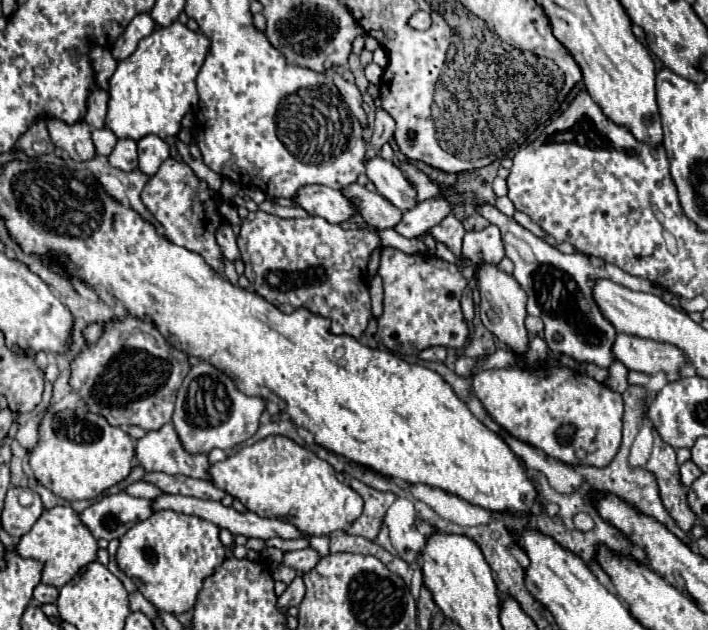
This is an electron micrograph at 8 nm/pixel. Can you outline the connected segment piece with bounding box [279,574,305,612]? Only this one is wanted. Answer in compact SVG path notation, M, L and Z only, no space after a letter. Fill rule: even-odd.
M297 574L297 578L289 584L289 588L279 596L279 608L285 612L293 606L299 606L305 598L305 584L303 584L303 576Z

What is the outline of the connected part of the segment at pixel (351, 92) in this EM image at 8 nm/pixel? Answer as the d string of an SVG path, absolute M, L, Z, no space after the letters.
M325 70L325 74L333 80L333 84L339 88L339 92L341 92L341 96L343 96L343 100L345 100L345 104L351 108L351 112L359 118L359 122L361 124L365 124L365 112L363 112L363 98L361 98L361 92L359 92L359 88L355 86L355 84L351 84L351 82L347 82L339 72L335 72L335 70Z

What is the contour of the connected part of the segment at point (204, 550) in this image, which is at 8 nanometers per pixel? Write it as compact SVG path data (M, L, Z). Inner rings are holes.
M173 510L153 512L145 522L135 524L119 542L117 564L141 590L141 594L161 612L181 614L193 608L203 586L203 578L225 560L225 546L219 540L219 528L197 516L177 514Z

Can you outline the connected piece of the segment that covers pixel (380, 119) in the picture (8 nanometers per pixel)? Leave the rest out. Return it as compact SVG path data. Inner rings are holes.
M377 108L377 120L375 120L375 128L373 128L373 136L369 140L369 144L373 146L373 150L379 154L381 152L381 146L387 144L393 136L393 130L395 130L395 122L393 118L389 118L387 112L379 110Z

